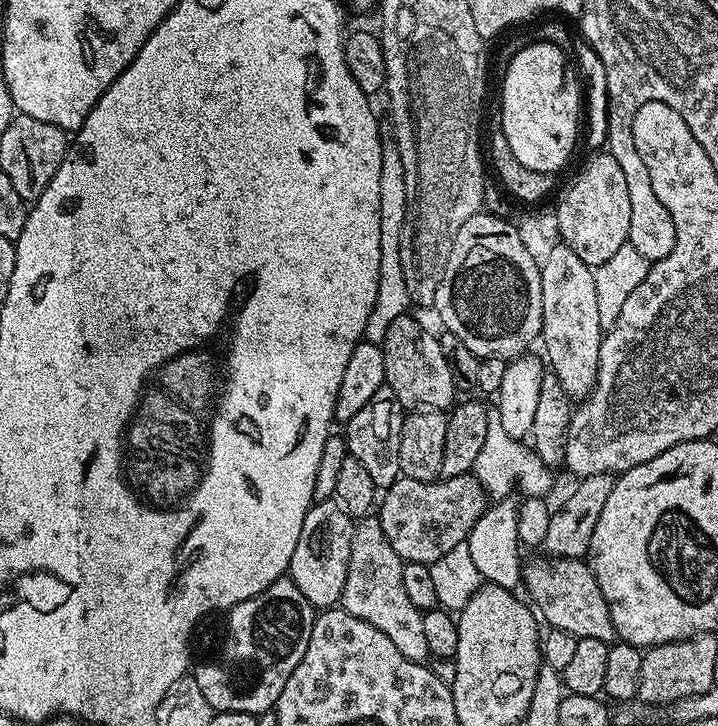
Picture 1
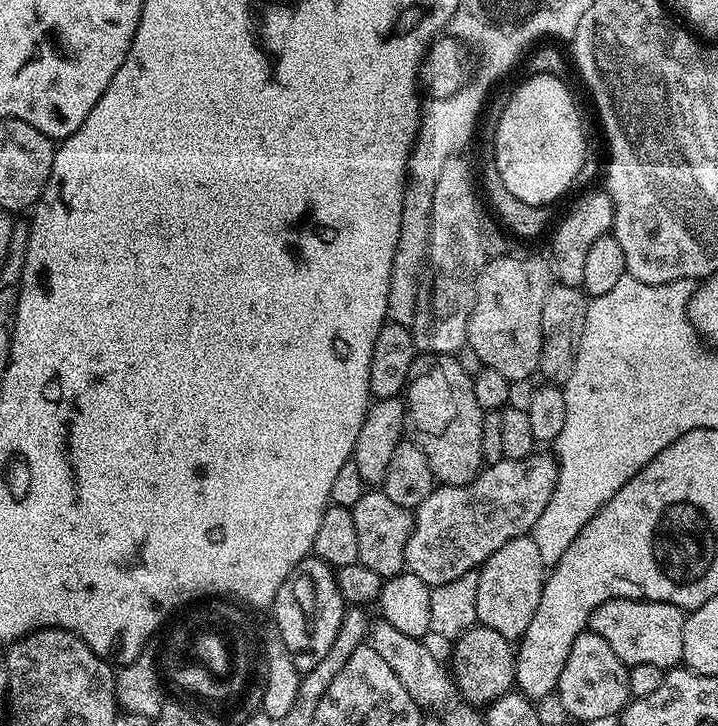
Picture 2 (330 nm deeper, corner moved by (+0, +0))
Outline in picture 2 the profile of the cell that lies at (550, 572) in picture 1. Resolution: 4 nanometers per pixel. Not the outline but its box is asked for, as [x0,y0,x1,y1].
[588,600,685,670]

